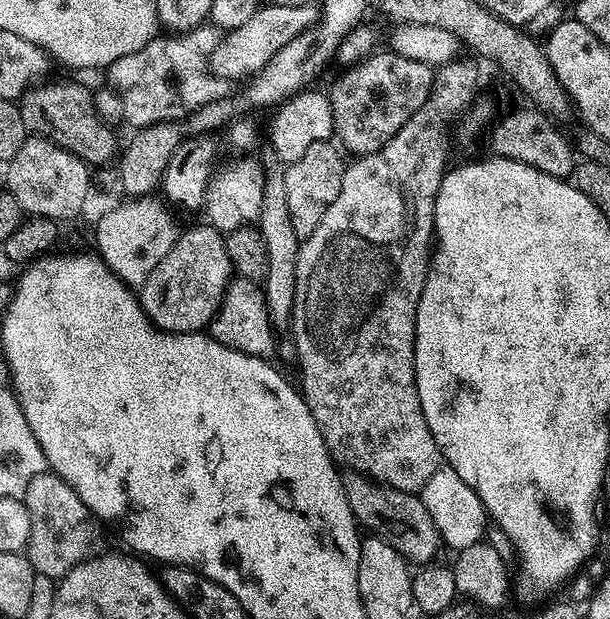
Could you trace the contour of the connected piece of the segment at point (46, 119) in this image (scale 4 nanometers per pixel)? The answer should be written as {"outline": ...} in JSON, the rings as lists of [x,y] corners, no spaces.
{"outline":[[[48,82],[34,85],[19,99],[26,131],[48,138],[59,148],[82,158],[90,167],[112,163],[118,157],[119,144],[117,146],[117,138],[113,135],[114,127],[103,121],[95,108],[93,90],[77,82]]]}

